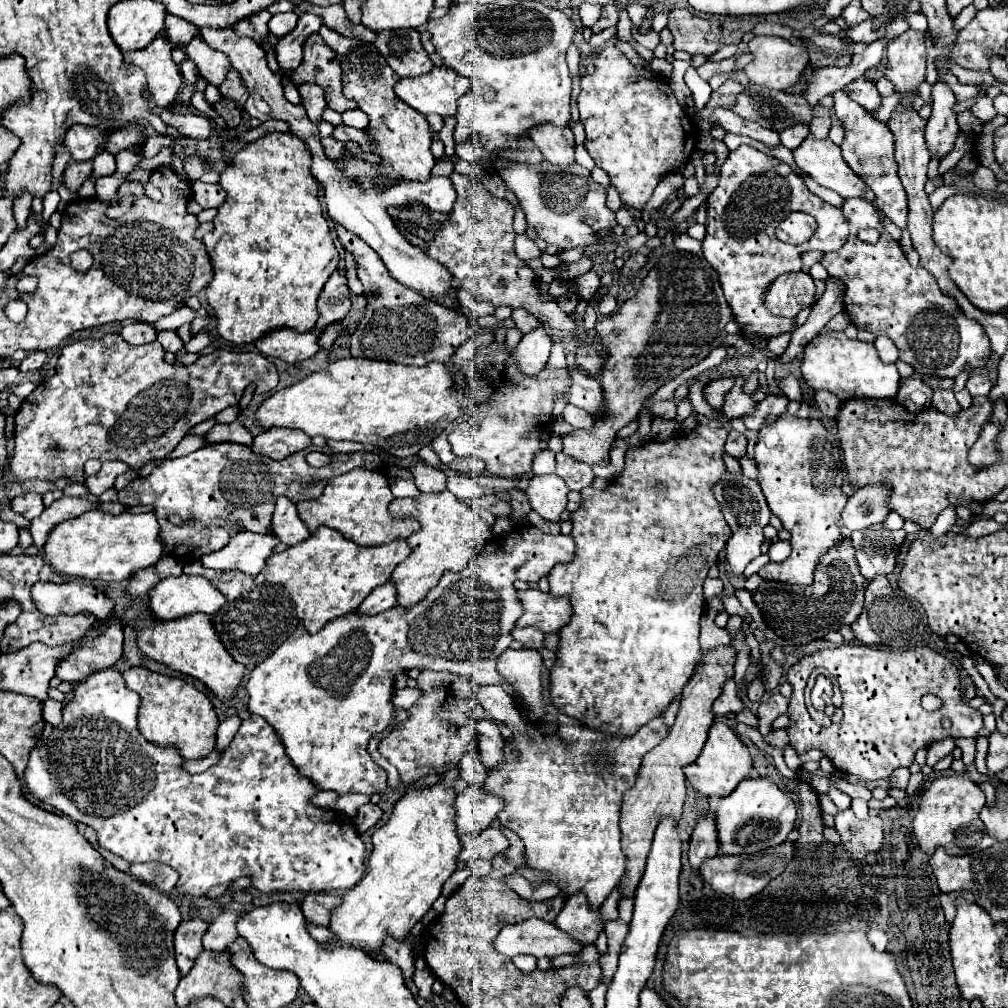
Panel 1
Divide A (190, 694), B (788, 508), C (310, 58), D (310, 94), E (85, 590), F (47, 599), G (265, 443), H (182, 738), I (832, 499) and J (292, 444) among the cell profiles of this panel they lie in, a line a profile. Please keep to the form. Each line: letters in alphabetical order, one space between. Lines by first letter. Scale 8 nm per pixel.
A H
B I
C
D
E F
G J

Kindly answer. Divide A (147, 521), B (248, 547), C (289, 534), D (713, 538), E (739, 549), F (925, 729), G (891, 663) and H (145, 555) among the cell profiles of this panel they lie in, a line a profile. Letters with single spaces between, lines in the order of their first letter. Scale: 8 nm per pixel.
A H
B
C
D
E
F G

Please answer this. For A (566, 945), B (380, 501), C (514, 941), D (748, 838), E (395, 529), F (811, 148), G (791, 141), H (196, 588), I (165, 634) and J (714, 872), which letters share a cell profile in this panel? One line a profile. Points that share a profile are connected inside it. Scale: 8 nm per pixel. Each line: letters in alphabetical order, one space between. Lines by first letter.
A C
B E
D
F
G
H
I
J

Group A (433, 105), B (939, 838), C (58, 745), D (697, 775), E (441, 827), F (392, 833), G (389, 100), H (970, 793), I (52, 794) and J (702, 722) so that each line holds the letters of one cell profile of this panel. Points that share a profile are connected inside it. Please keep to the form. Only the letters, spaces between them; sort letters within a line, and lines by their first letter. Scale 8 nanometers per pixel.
A
B H
C I
D
E F
G
J

